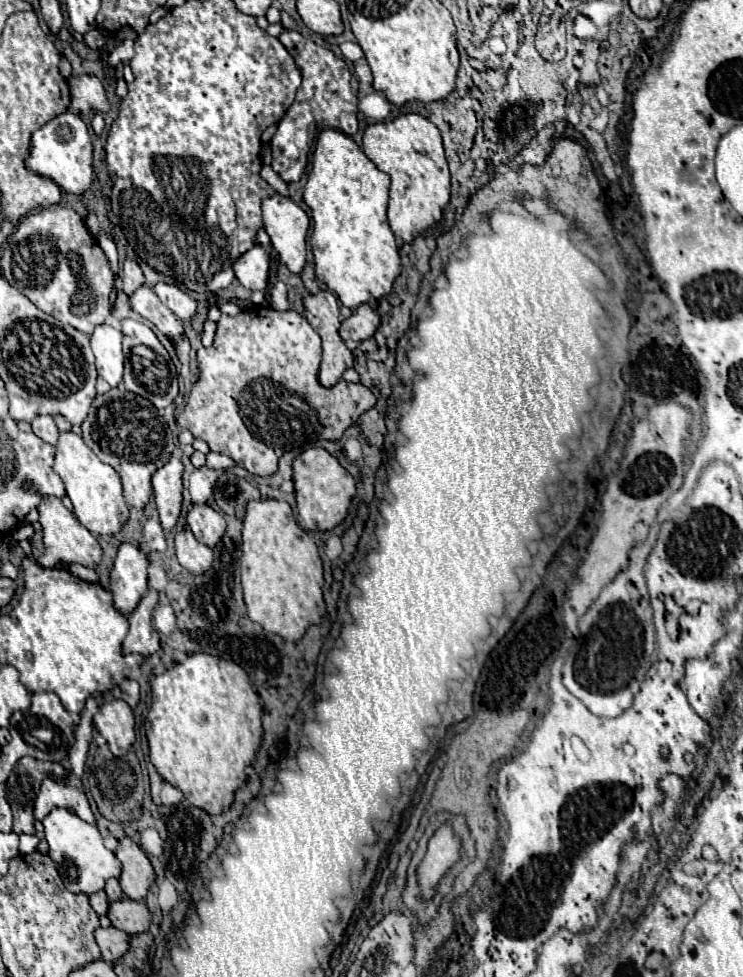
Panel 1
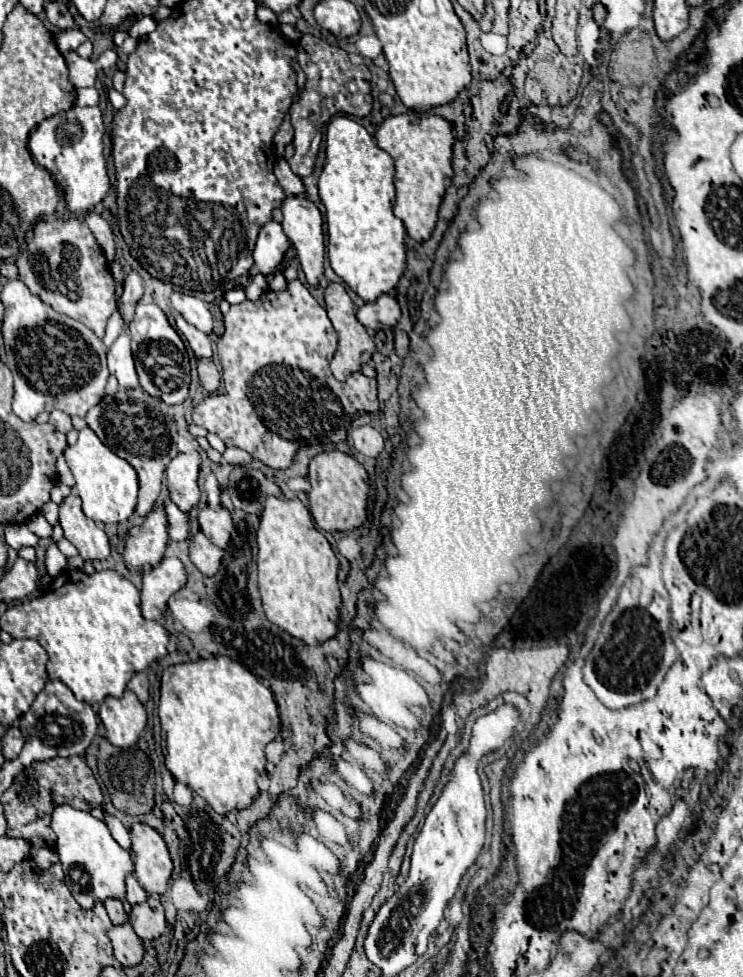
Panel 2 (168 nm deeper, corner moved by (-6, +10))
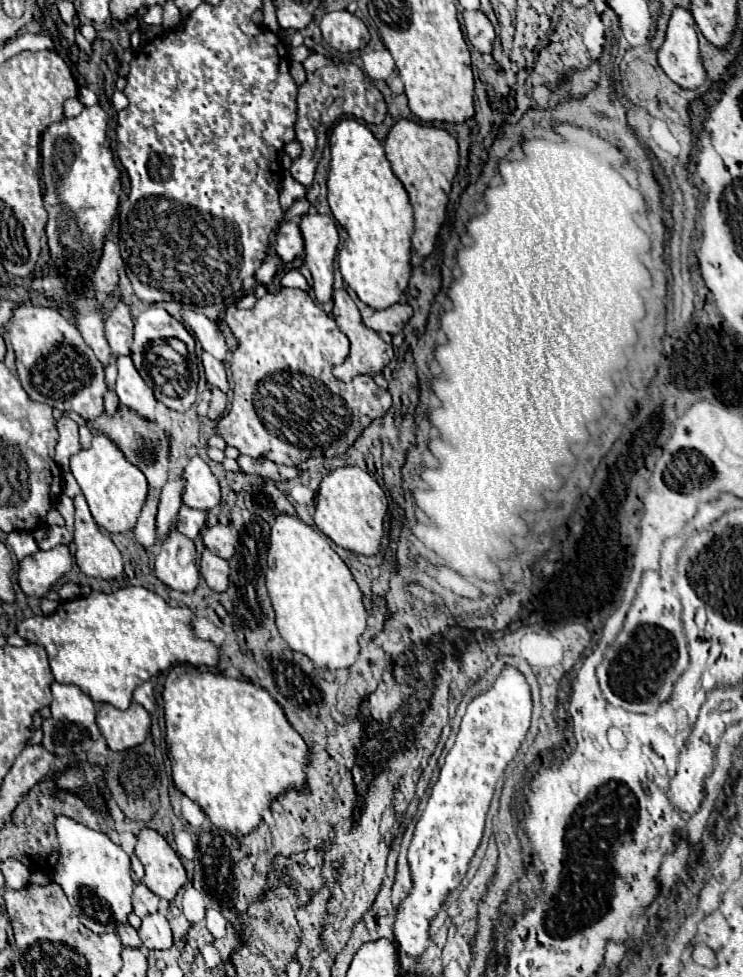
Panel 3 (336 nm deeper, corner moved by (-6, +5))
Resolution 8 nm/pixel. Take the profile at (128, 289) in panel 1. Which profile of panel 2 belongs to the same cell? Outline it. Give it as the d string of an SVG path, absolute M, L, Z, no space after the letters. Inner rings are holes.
M129 271L129 275L125 277L125 289L123 289L123 297L121 297L121 313L125 317L125 323L129 323L133 319L135 313L135 303L141 299L145 289L145 281L141 279L141 275L137 271Z

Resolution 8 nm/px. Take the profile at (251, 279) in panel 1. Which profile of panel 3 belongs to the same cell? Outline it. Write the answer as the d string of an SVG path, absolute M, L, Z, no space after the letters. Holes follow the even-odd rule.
M287 220L279 226L273 252L283 262L291 262L293 258L303 254L303 236L299 234L299 220Z

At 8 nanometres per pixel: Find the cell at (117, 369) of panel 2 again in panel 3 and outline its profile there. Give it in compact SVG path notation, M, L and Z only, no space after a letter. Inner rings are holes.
M121 356L117 358L117 368L119 368L119 376L117 376L117 396L119 402L125 404L127 408L135 410L143 420L155 420L155 396L153 390L145 384L145 380L139 376L137 368L133 366L129 356Z

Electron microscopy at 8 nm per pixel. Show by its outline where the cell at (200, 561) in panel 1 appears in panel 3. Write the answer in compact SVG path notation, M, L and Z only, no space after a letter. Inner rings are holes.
M203 550L201 554L201 576L205 578L207 586L215 592L223 592L227 590L227 582L229 582L229 566L223 558L215 556L209 550Z

